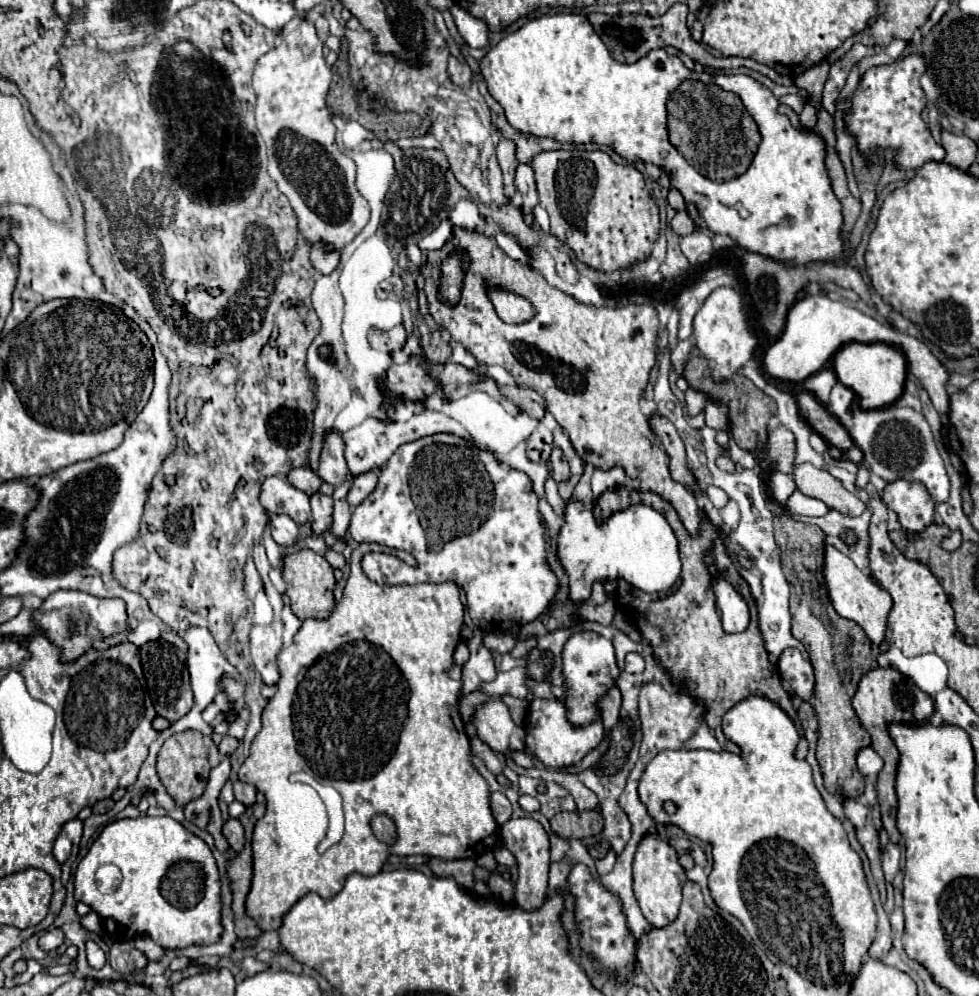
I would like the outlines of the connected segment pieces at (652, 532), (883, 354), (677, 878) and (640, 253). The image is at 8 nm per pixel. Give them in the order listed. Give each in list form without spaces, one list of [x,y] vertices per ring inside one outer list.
[[[570,501],[558,537],[558,557],[570,577],[570,599],[574,603],[582,603],[590,597],[594,581],[622,577],[646,593],[658,593],[668,591],[680,575],[678,541],[674,531],[664,515],[648,505],[632,505],[614,513],[604,525],[598,525],[592,511],[580,501]]]
[[[848,343],[834,357],[834,369],[838,381],[852,389],[860,401],[860,409],[880,409],[892,405],[904,389],[906,357],[886,343]]]
[[[656,833],[646,835],[638,845],[634,857],[634,893],[640,903],[642,915],[652,927],[662,929],[664,925],[670,925],[678,917],[684,883],[686,883],[686,873],[678,863],[676,851],[668,845],[668,841],[662,841],[660,835]]]
[[[544,151],[540,155],[534,157],[532,161],[532,169],[536,175],[536,187],[538,187],[538,197],[540,197],[540,207],[548,211],[550,215],[550,233],[554,237],[558,237],[562,243],[566,243],[574,253],[576,259],[586,263],[592,269],[598,269],[602,273],[612,273],[612,271],[622,271],[622,269],[632,269],[634,261],[644,261],[650,257],[652,247],[658,239],[658,231],[660,231],[660,217],[658,217],[658,207],[654,203],[654,199],[650,197],[644,177],[642,173],[634,167],[634,165],[618,165],[610,159],[610,155],[606,155],[604,151]]]

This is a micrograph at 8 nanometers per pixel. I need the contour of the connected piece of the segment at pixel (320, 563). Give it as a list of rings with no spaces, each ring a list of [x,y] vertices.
[[[314,551],[292,553],[284,559],[282,575],[288,585],[286,595],[290,599],[290,607],[300,621],[310,619],[310,617],[312,619],[326,619],[332,613],[332,609],[336,605],[336,601],[334,601],[336,581],[334,581],[334,573],[332,573],[330,563],[322,555],[316,555]]]

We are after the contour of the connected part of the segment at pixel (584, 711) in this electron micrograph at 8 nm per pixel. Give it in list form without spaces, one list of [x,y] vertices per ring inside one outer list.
[[[596,633],[572,635],[562,651],[562,675],[566,689],[566,697],[562,701],[566,705],[568,721],[576,727],[584,727],[592,721],[602,719],[602,709],[598,703],[606,695],[606,691],[616,685],[616,679],[620,675],[612,643]]]

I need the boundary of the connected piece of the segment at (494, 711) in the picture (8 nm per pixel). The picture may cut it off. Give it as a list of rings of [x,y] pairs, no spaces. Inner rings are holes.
[[[490,699],[486,705],[478,707],[472,723],[478,729],[480,741],[492,751],[506,755],[524,749],[524,729],[512,721],[508,707],[498,699]]]

